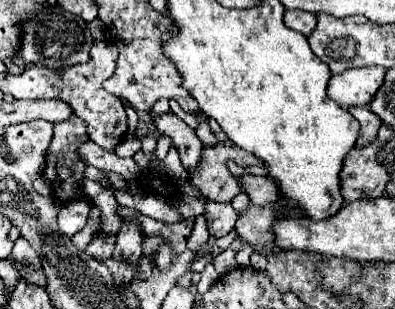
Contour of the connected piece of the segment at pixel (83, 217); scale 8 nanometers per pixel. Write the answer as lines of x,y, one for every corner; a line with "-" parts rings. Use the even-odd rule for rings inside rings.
75,200
71,204
73,204
73,208
67,208
67,204
61,206
59,216
57,216
61,232
65,236
69,236
69,238
73,234
77,234
87,224
87,216
89,216
89,208
87,208
87,204
83,200

